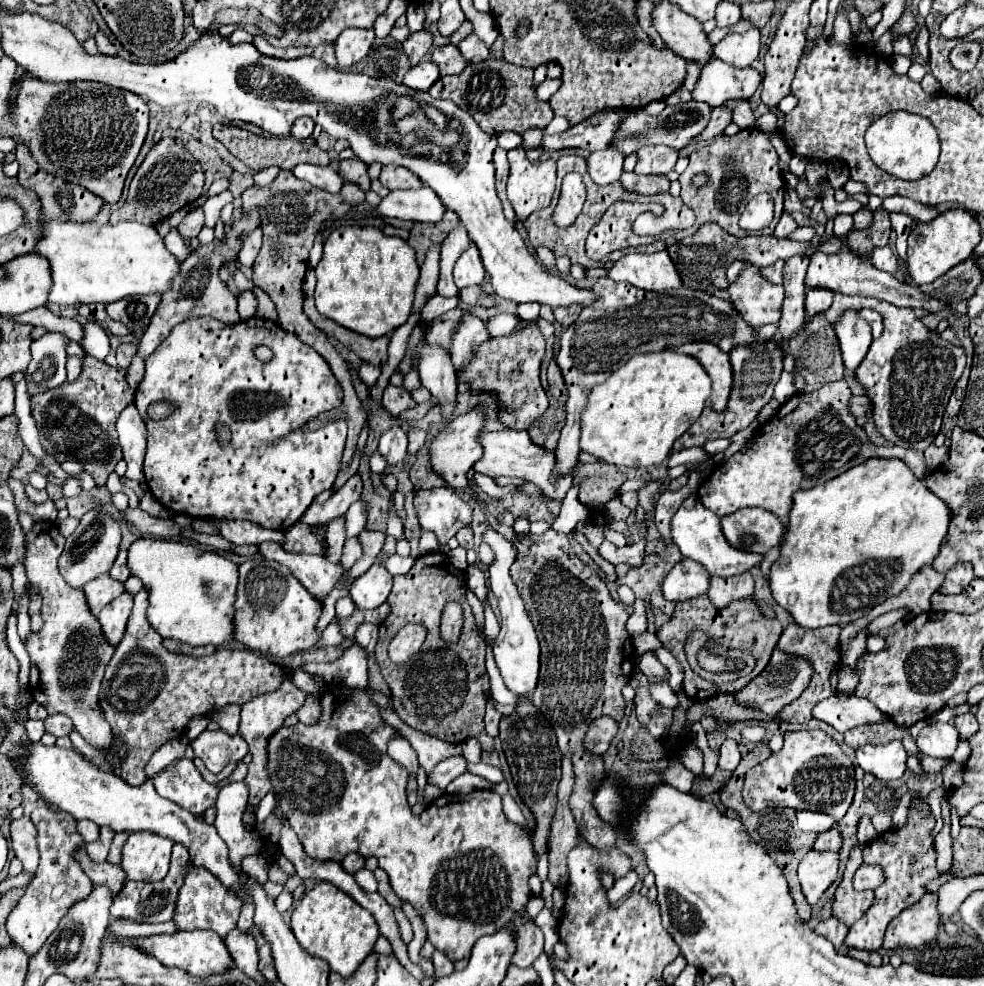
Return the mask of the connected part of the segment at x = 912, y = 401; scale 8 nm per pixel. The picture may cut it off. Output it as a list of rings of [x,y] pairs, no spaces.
[[[834,295],[826,319],[834,325],[844,311],[863,308],[882,311],[884,333],[872,341],[868,355],[854,371],[854,379],[864,387],[864,395],[872,403],[872,419],[878,433],[898,447],[924,451],[940,433],[944,409],[966,365],[966,351],[930,331],[912,309],[892,307],[880,299]]]

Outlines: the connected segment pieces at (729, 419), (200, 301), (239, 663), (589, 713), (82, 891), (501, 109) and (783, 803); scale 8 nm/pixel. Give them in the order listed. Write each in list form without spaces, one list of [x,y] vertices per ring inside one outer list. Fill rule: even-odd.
[[[770,339],[770,341],[756,341],[750,345],[738,345],[730,349],[730,365],[732,365],[732,391],[730,391],[730,399],[724,411],[712,411],[710,407],[706,407],[702,411],[702,415],[698,417],[698,421],[674,443],[674,451],[686,449],[686,447],[702,447],[706,441],[710,439],[718,439],[718,437],[726,437],[730,439],[734,433],[738,433],[740,429],[748,427],[756,415],[760,413],[760,409],[772,399],[774,393],[774,385],[778,383],[782,371],[784,371],[784,347],[788,345],[788,339]]]
[[[252,209],[250,213],[242,213],[240,217],[236,217],[230,225],[230,229],[226,231],[226,237],[222,241],[212,241],[208,245],[200,245],[196,247],[190,257],[186,261],[180,263],[180,273],[172,279],[172,287],[168,291],[162,293],[162,299],[158,303],[158,309],[150,321],[150,325],[144,329],[142,337],[140,337],[140,345],[138,345],[138,353],[146,359],[172,331],[172,327],[176,327],[178,323],[192,319],[192,317],[214,317],[222,323],[238,323],[240,315],[236,311],[236,295],[230,293],[230,289],[218,279],[218,271],[226,261],[236,261],[238,253],[242,249],[242,235],[252,233],[256,227],[260,227],[262,223],[262,213],[260,209]]]
[[[142,589],[134,597],[124,637],[108,661],[98,699],[104,719],[128,747],[128,757],[120,767],[120,777],[128,785],[142,785],[148,779],[144,767],[152,753],[170,739],[170,733],[186,731],[192,717],[214,713],[230,703],[248,703],[258,695],[276,691],[284,681],[280,665],[252,651],[222,647],[208,657],[190,657],[168,651],[162,645],[162,637],[148,627],[146,607],[148,591]]]
[[[548,529],[544,535],[516,535],[518,555],[510,567],[510,575],[524,599],[528,617],[532,619],[540,647],[540,677],[534,691],[534,705],[554,727],[558,747],[564,755],[572,755],[576,785],[570,797],[570,809],[576,817],[580,835],[596,849],[610,851],[616,847],[616,833],[596,815],[592,807],[594,787],[604,779],[604,761],[584,751],[584,729],[592,719],[602,715],[620,721],[624,715],[622,687],[630,681],[636,667],[636,651],[626,631],[630,613],[622,603],[614,601],[604,579],[592,567],[584,565],[572,551],[568,541],[556,541],[556,533]]]
[[[46,803],[36,807],[32,813],[32,821],[36,821],[38,827],[38,849],[40,849],[40,865],[36,869],[36,877],[26,887],[24,897],[20,903],[12,909],[6,921],[8,935],[12,939],[12,945],[20,947],[28,957],[36,955],[44,941],[52,935],[52,931],[58,927],[60,919],[68,913],[68,909],[86,899],[92,891],[92,881],[80,867],[76,867],[76,861],[72,859],[72,851],[84,843],[80,839],[80,833],[76,831],[76,821],[72,815],[64,811],[52,811]]]
[[[486,59],[480,63],[468,63],[460,75],[440,77],[430,89],[430,95],[454,101],[460,109],[468,111],[488,135],[500,135],[504,131],[524,133],[534,127],[544,129],[554,117],[552,107],[536,99],[532,75],[534,69],[516,67],[504,59]]]
[[[816,729],[816,731],[796,731],[796,733],[786,733],[786,735],[784,735],[784,747],[782,747],[778,753],[772,753],[768,761],[764,761],[764,763],[756,765],[752,771],[748,771],[748,775],[746,775],[746,783],[744,783],[744,791],[742,791],[746,805],[748,805],[752,811],[762,811],[762,809],[766,809],[766,807],[780,805],[780,807],[792,807],[792,809],[796,809],[796,811],[828,813],[828,815],[832,815],[834,819],[842,819],[842,817],[846,815],[850,803],[852,803],[852,797],[854,797],[854,785],[856,785],[856,779],[854,779],[854,767],[852,767],[852,765],[840,765],[840,761],[826,761],[826,757],[824,757],[824,737],[830,737],[830,735],[826,735],[826,733],[820,731],[820,729]]]

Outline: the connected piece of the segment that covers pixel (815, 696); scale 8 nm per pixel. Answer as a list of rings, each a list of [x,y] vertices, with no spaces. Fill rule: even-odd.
[[[792,621],[790,627],[784,629],[784,633],[782,633],[780,641],[778,641],[778,649],[786,651],[786,653],[802,655],[802,657],[810,659],[812,665],[814,665],[814,675],[812,675],[812,681],[810,681],[808,689],[804,691],[804,695],[800,695],[800,699],[792,701],[788,707],[784,707],[784,711],[780,711],[780,717],[786,723],[808,723],[812,719],[812,707],[818,701],[822,701],[826,697],[832,697],[836,693],[838,665],[840,665],[838,635],[840,635],[840,627],[838,625],[830,625],[830,627],[824,627],[824,629],[802,629],[802,627],[798,627]]]

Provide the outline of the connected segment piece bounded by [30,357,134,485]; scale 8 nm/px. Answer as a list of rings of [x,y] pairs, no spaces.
[[[84,357],[82,375],[74,383],[64,383],[56,389],[48,389],[40,395],[30,395],[32,417],[40,431],[42,447],[56,457],[58,463],[74,459],[88,473],[92,473],[98,485],[104,485],[116,463],[122,459],[122,451],[116,439],[116,415],[134,403],[134,389],[126,383],[124,371],[106,365],[94,357]]]

